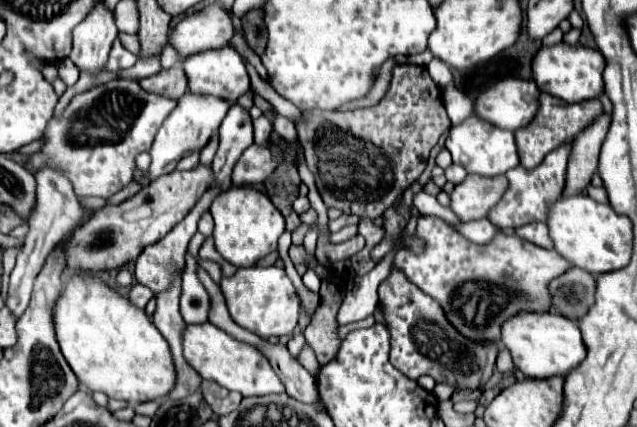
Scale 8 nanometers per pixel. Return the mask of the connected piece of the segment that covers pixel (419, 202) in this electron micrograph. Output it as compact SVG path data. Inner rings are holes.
M419 192L419 194L415 196L413 204L415 204L415 208L417 208L421 214L439 216L439 218L443 218L443 220L447 220L447 222L453 222L453 224L459 222L459 220L455 220L455 216L451 216L451 210L449 210L449 208L441 206L441 204L435 200L435 196L431 196L431 194L427 194L427 192Z

